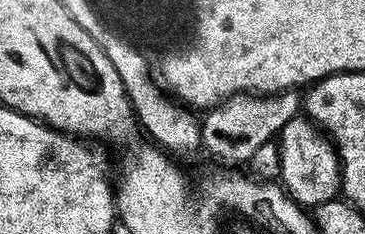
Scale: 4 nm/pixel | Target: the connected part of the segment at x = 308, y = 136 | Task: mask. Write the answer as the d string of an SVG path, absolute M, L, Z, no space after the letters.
M295 116L287 122L280 135L280 168L282 176L281 185L287 195L293 198L303 208L317 208L335 201L339 197L342 188L342 163L338 161L338 151L334 149L334 143L325 133L319 132L305 117Z

